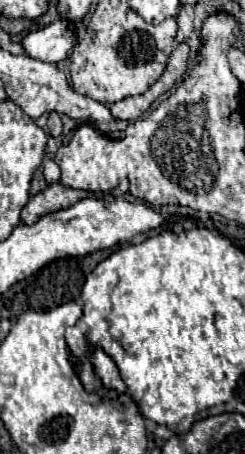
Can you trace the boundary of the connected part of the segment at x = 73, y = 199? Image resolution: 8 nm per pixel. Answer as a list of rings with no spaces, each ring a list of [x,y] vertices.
[[[54,182],[46,190],[32,196],[30,202],[22,208],[22,222],[34,224],[44,214],[68,208],[70,204],[76,204],[82,198],[94,198],[94,196],[98,198],[98,194],[94,194],[94,192],[74,190],[74,188],[68,188],[68,186],[60,184],[60,182]]]

